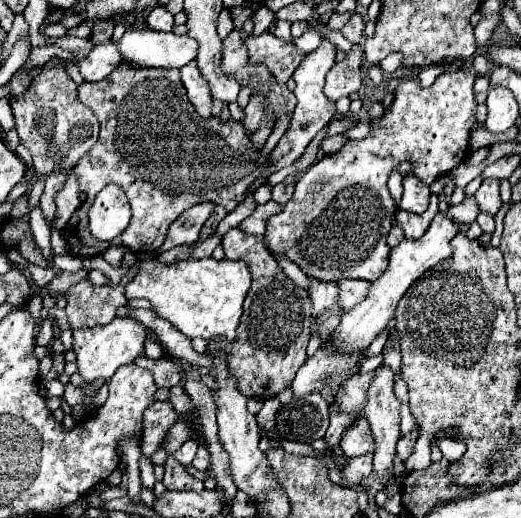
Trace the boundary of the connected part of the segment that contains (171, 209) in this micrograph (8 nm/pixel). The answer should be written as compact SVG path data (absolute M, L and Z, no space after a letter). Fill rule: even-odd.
M120 66L114 70L112 76L100 82L84 82L78 88L78 96L94 110L100 122L100 136L98 142L74 166L74 172L80 176L80 190L84 190L88 196L62 230L74 256L96 256L102 254L102 250L106 250L110 244L126 246L132 252L152 252L162 246L170 224L186 208L202 202L216 202L230 212L248 196L248 186L252 186L252 182L270 168L270 156L264 156L262 150L254 150L254 146L248 142L248 130L244 130L242 122L230 118L220 126L218 118L204 120L196 116L194 106L188 102L184 84L180 82L180 70L176 68L168 70L128 66L128 72L124 72L124 68ZM110 182L120 184L122 190L128 194L128 200L132 204L132 222L128 224L124 234L120 234L112 242L100 242L88 230L88 211L94 196Z

